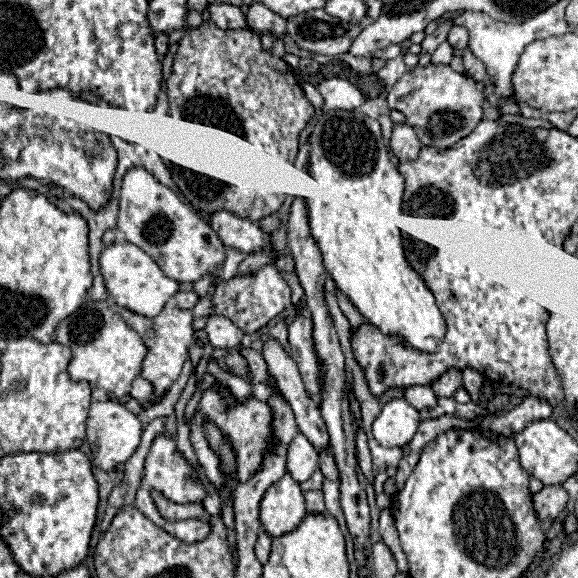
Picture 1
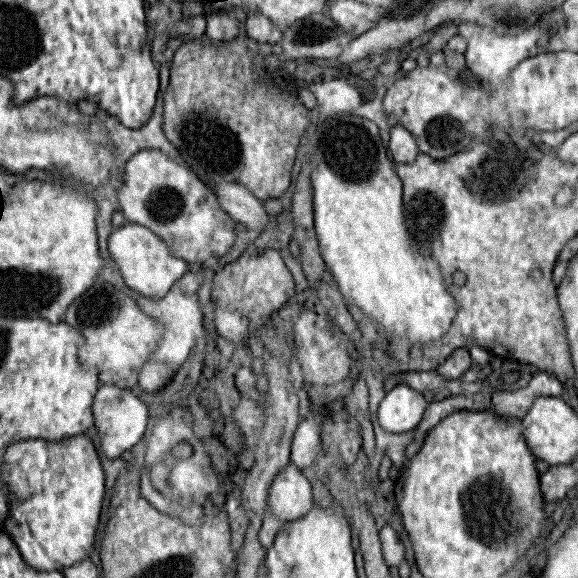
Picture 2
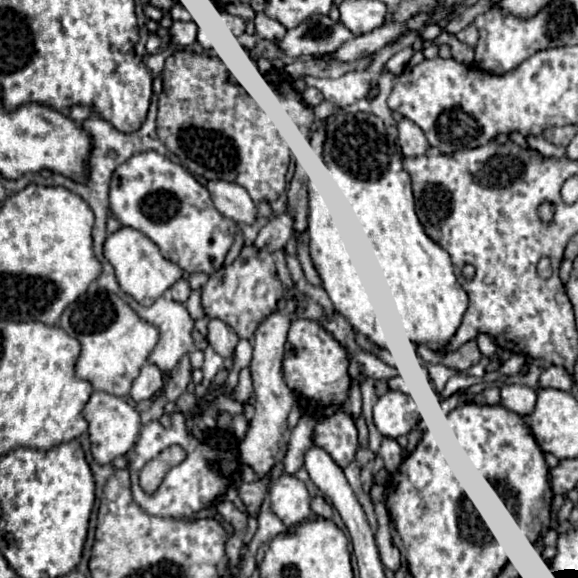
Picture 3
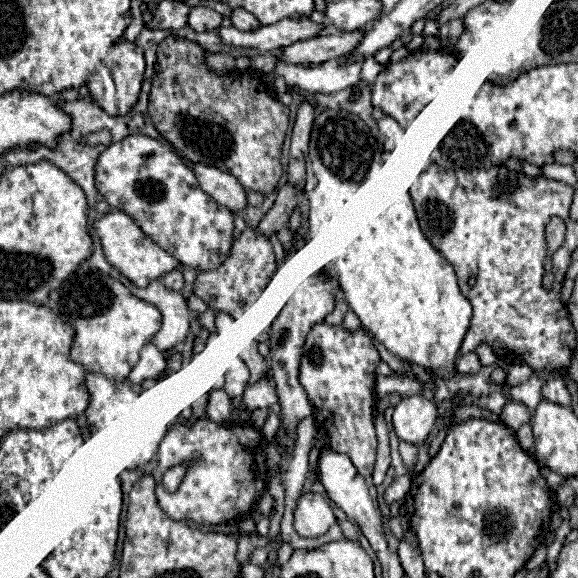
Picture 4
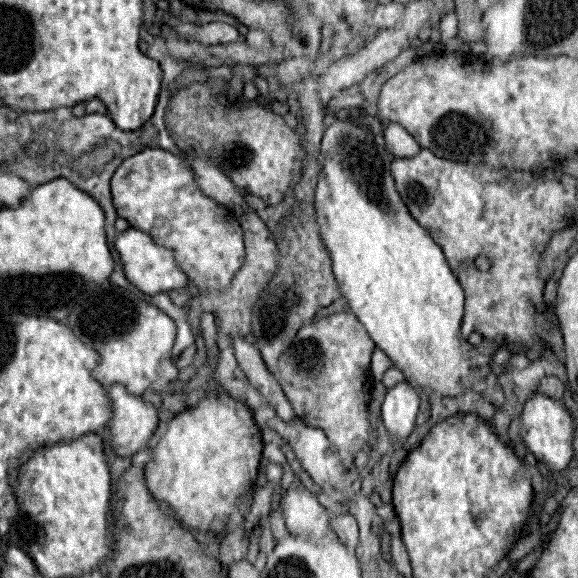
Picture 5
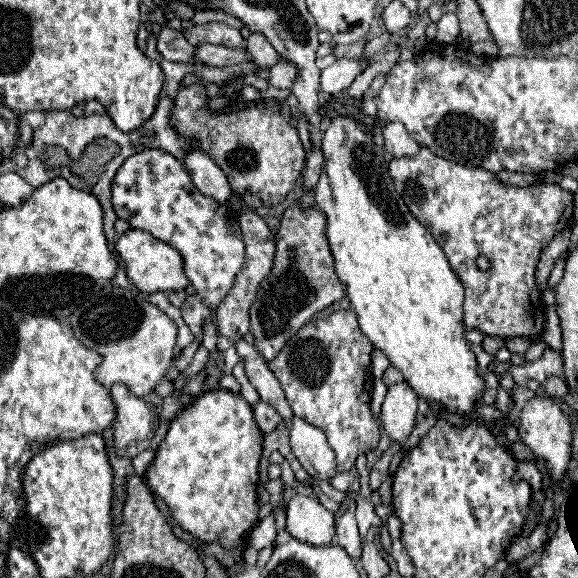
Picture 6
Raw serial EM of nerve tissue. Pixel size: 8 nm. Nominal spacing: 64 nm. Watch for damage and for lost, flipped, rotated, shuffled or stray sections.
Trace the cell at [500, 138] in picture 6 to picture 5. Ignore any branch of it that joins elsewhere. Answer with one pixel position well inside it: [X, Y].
[531, 112]

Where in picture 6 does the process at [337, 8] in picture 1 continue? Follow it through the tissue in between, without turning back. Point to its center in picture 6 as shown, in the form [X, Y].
[397, 16]

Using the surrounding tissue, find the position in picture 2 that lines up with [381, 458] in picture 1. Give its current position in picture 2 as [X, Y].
[386, 444]

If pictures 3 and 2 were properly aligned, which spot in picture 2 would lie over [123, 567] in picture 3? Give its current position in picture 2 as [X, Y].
[133, 560]

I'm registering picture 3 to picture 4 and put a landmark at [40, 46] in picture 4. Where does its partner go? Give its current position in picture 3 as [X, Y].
[47, 62]

